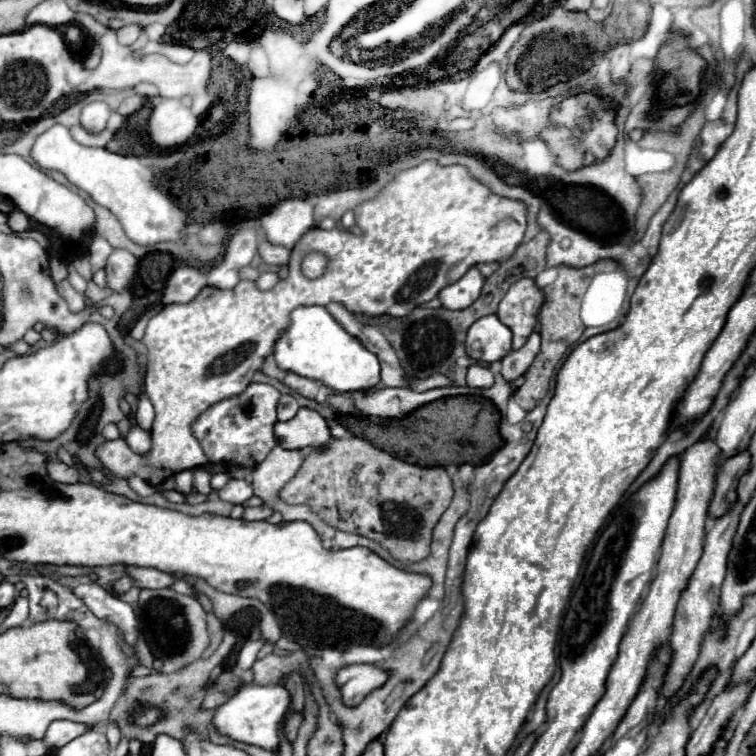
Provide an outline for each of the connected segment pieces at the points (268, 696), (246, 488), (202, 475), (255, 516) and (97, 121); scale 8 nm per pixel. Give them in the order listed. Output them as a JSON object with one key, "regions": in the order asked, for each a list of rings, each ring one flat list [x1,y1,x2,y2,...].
{"regions":[[[245,684,243,688,239,688,239,692,235,696,231,696,231,700,227,700,215,708,211,726,217,734,229,736,231,740,261,746,265,750,273,750,279,746,277,728,289,710,289,702,291,702,289,692,279,684,271,684,271,686]],[[229,480,223,488,221,488,220,498,231,502,231,504,243,504,245,500,249,500,253,496,253,488,247,480]],[[203,467,193,469,193,487,199,494,208,495,212,491,211,474]],[[259,506,259,508,245,508,245,520,253,520,253,522,261,522,267,520,273,514,273,510,269,506]],[[91,102,81,112,81,126,87,132,97,134,97,132,105,130,105,124,107,124,109,114,111,114,111,108,105,102]]]}

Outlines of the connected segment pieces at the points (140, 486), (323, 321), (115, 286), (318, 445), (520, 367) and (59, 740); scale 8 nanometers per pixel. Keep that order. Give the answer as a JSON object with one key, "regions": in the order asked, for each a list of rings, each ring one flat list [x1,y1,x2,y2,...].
{"regions":[[[139,477,128,480,130,487,141,497,150,496,155,493,155,489]],[[299,306,291,312,291,324,277,338,273,348,277,366,299,376,319,380,337,392,367,390,381,382,381,364,361,340,351,336,325,306]],[[115,250,107,260,107,284,113,292,123,292,131,288,131,280,135,278,135,268,139,260,127,250]],[[301,408,293,420,275,424,275,438,283,448,305,448,311,446,323,452,333,440,327,420,315,410]],[[533,332,533,334,529,336,529,340,525,342,523,348,519,348,519,350,515,350,515,352,509,352,509,354,501,360,501,376,503,376,507,382,513,382,513,380,517,380,519,376,523,376,523,374,529,370,533,358,537,356,539,344,541,344,541,336,539,336,539,332]],[[55,720,49,724,47,732,45,732,45,746,49,750,59,750,63,748,63,744,71,742,73,738,85,734,89,730,89,726,81,724,81,722,71,722,71,720]]]}

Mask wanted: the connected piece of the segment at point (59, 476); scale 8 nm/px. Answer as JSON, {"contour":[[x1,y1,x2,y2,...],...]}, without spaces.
{"contour":[[55,460,55,462,49,462,49,476,53,480,57,480,57,482,71,484,71,482,77,482,79,480,79,468,67,466,67,464]]}

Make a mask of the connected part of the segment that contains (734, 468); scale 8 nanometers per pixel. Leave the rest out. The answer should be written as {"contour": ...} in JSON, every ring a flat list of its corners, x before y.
{"contour":[[741,452,729,460,723,462,721,470,719,470,719,476,717,476,717,484,715,484,715,494,713,494,713,500,709,504,709,516,711,518,719,518,723,516,731,504,735,502,737,498,737,480,741,474,745,474,749,468,749,456,747,452]]}

